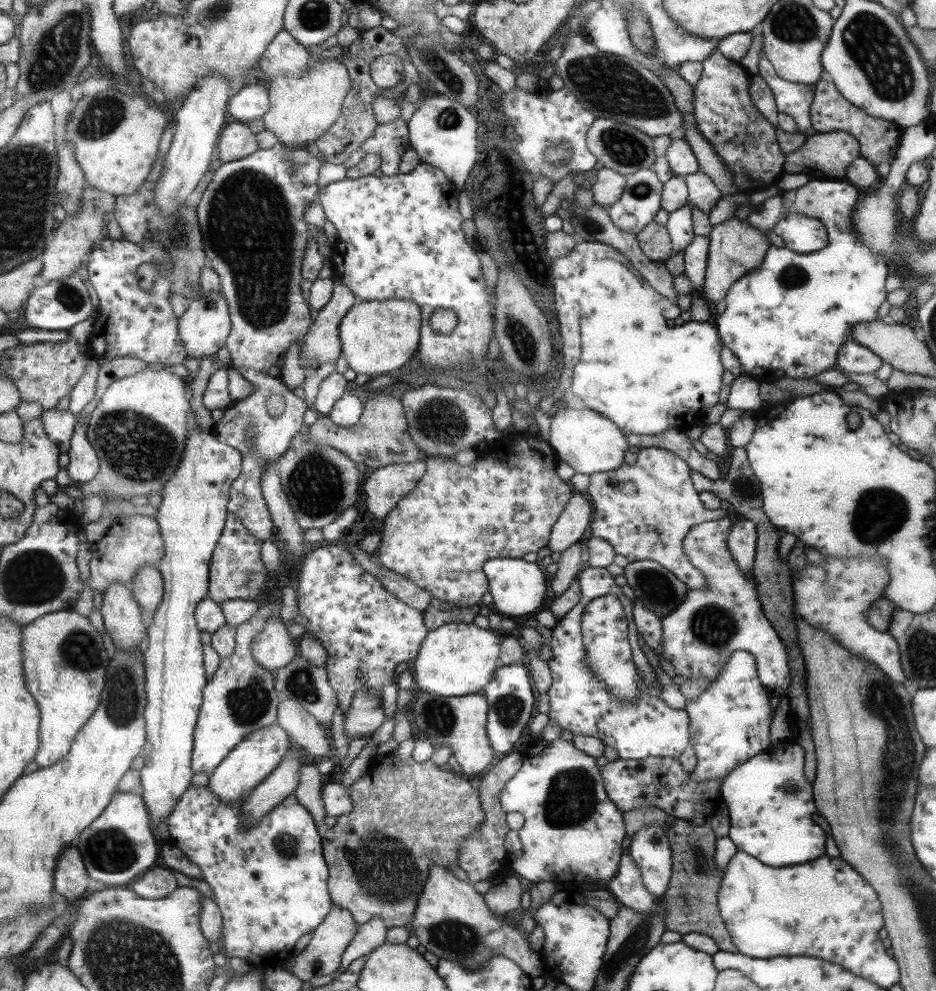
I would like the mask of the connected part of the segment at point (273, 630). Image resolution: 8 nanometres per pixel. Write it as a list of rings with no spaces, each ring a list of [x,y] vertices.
[[[274,616],[252,642],[253,657],[271,673],[285,669],[297,659],[297,639],[287,632],[288,624],[282,618]]]

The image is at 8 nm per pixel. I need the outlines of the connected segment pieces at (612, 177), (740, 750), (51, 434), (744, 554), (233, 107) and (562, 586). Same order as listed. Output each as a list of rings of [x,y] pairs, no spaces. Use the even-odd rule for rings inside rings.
[[[605,167],[596,170],[596,172],[595,184],[587,187],[591,191],[593,202],[597,206],[607,209],[623,194],[625,177]]]
[[[737,650],[729,657],[729,661],[716,680],[709,682],[708,687],[697,698],[686,701],[684,710],[690,716],[689,732],[696,755],[696,766],[690,772],[690,777],[694,781],[721,779],[742,762],[771,746],[769,729],[773,712],[770,712],[767,690],[761,686],[756,670],[756,660],[753,659],[752,654]]]
[[[55,407],[53,410],[45,410],[41,419],[48,437],[56,442],[57,446],[60,446],[62,454],[69,453],[78,423],[76,414],[73,414],[69,408],[65,411],[59,411]]]
[[[743,520],[730,527],[727,546],[733,560],[736,560],[742,573],[751,575],[754,555],[756,554],[756,526]]]
[[[261,82],[241,89],[230,100],[229,113],[245,124],[263,119],[271,109],[268,90],[268,85]]]
[[[581,540],[569,546],[561,552],[557,558],[557,571],[550,578],[553,596],[557,597],[567,591],[567,588],[574,582],[581,568]]]

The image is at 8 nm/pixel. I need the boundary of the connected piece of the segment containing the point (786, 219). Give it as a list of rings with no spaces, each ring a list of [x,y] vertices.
[[[798,212],[782,216],[773,232],[783,240],[785,247],[797,254],[812,253],[828,245],[827,231],[821,222]]]

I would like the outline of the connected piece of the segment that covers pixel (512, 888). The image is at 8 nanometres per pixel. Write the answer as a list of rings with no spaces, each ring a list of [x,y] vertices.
[[[512,872],[511,877],[507,877],[507,883],[496,885],[484,894],[488,907],[494,914],[507,914],[511,910],[521,908],[521,896],[523,896],[523,884],[520,875]]]

